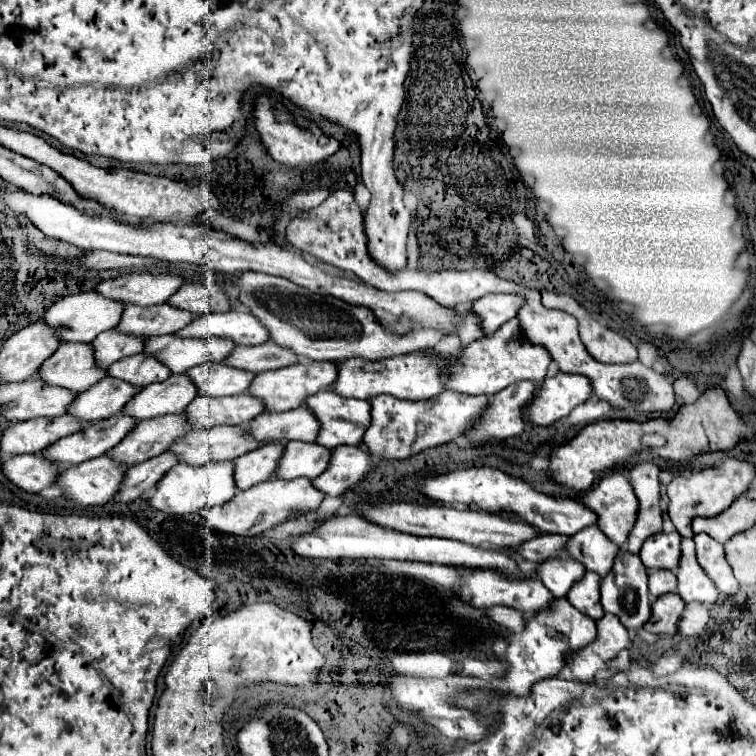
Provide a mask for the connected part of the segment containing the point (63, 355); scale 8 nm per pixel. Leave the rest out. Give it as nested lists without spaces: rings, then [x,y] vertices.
[[[61,345],[49,359],[41,363],[37,375],[47,385],[83,393],[107,373],[99,373],[99,369],[91,365],[91,345]]]

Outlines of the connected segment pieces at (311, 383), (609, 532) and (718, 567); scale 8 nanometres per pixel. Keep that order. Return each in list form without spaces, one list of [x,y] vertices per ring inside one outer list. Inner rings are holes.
[[[305,361],[305,363],[297,363],[297,365],[289,365],[283,369],[255,375],[255,379],[249,385],[249,393],[251,397],[263,401],[265,411],[279,413],[279,411],[297,409],[303,403],[303,399],[307,399],[309,395],[315,395],[321,389],[327,389],[335,381],[335,377],[337,377],[335,361]]]
[[[623,473],[605,475],[593,489],[587,489],[579,501],[595,511],[597,527],[617,547],[625,547],[631,521],[635,521],[637,501],[631,493],[631,485]]]
[[[699,533],[693,537],[695,549],[697,549],[697,561],[701,569],[707,573],[707,577],[715,583],[715,587],[725,595],[735,595],[739,585],[733,577],[733,571],[725,559],[723,545],[715,539],[707,537],[705,533]],[[723,555],[723,557],[721,557]]]

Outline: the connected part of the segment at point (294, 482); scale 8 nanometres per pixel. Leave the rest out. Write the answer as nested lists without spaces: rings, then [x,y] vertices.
[[[269,479],[259,485],[253,485],[245,491],[237,491],[231,501],[217,505],[217,507],[205,507],[199,513],[205,517],[205,521],[215,527],[217,531],[231,533],[231,535],[259,535],[289,517],[295,517],[295,513],[307,513],[315,511],[323,501],[321,493],[315,493],[311,489],[311,481],[307,479],[291,479],[291,481],[277,481]]]

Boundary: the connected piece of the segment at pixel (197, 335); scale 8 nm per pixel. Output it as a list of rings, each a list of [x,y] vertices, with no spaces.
[[[225,311],[225,313],[207,313],[195,317],[189,325],[179,329],[175,333],[177,337],[189,337],[189,339],[215,339],[215,337],[227,337],[235,345],[261,345],[265,343],[267,329],[255,321],[245,311]]]

